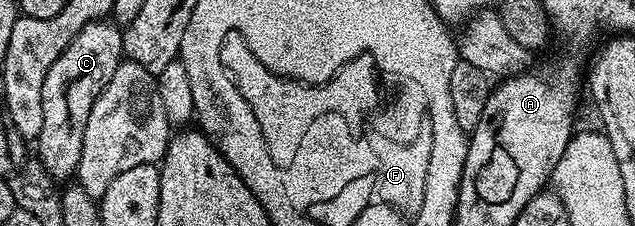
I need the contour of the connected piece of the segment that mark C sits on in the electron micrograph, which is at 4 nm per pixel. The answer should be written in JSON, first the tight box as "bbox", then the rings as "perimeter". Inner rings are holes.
{"bbox":[37,19,124,182],"perimeter":[[[104,19],[91,21],[81,27],[73,43],[69,43],[69,47],[61,51],[57,63],[49,67],[49,75],[45,75],[45,87],[41,87],[45,123],[41,123],[41,135],[37,138],[37,159],[55,182],[70,182],[78,174],[89,111],[93,103],[97,103],[97,95],[101,95],[105,83],[113,79],[117,67],[124,60],[123,29],[114,20]]]}

